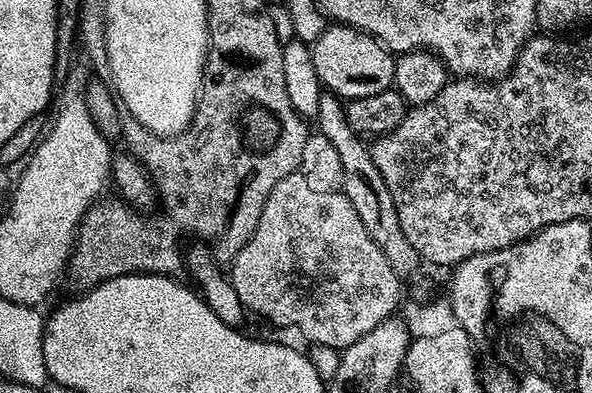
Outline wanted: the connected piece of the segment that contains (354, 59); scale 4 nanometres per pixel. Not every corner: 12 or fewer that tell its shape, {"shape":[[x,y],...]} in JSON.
{"shape":[[331,23],[312,51],[320,84],[343,101],[393,85],[375,36]]}

